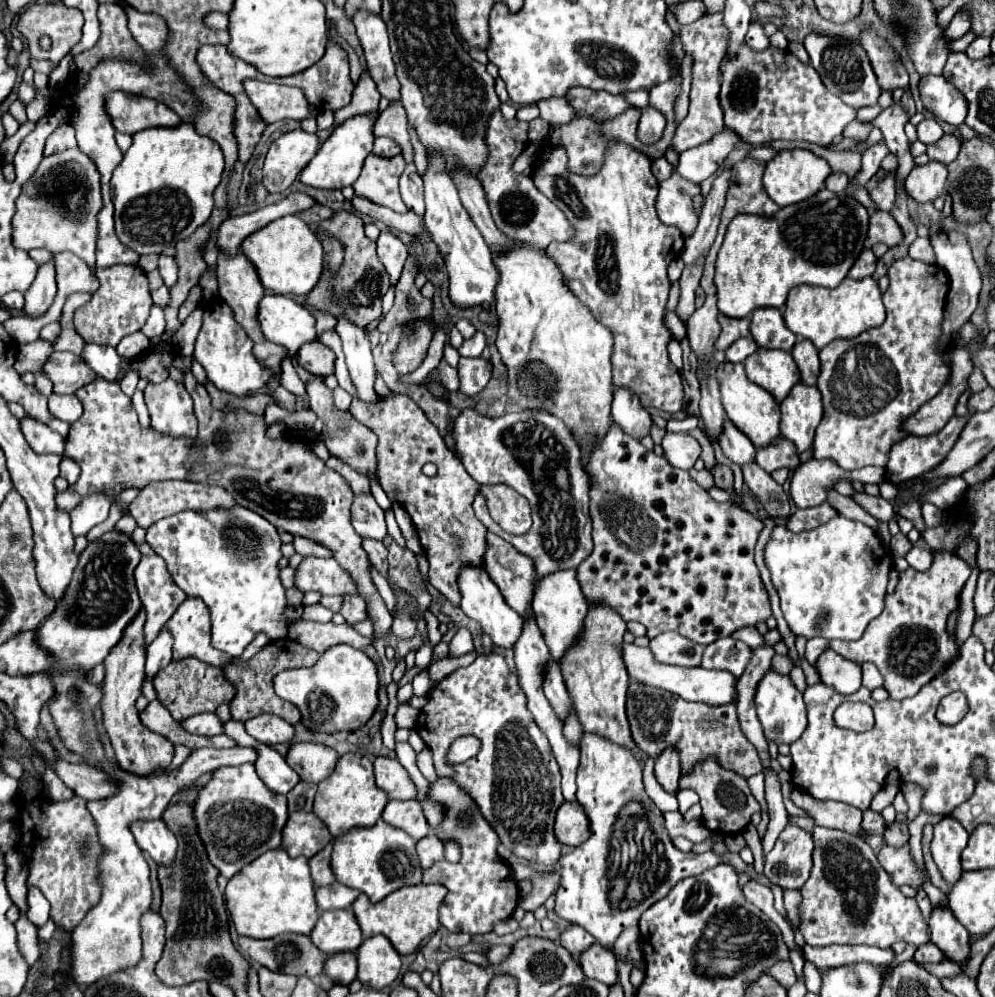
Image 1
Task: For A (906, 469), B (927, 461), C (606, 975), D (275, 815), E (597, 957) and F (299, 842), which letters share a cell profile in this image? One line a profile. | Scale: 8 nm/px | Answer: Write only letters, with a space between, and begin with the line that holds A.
A B
C E
D
F

